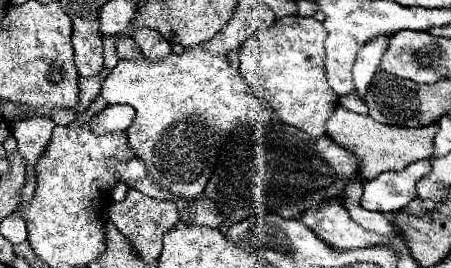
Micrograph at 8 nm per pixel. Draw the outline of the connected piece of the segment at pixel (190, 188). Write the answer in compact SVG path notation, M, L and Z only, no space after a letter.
M191 45L185 53L169 53L161 61L149 61L145 55L137 59L123 59L119 61L103 81L101 95L105 97L107 105L127 103L133 105L137 115L127 129L129 145L139 159L145 161L149 173L155 181L177 195L199 195L203 193L217 159L223 155L223 137L231 137L249 125L271 123L271 109L263 107L257 97L251 95L245 77L231 65L227 55L205 51L205 47Z

